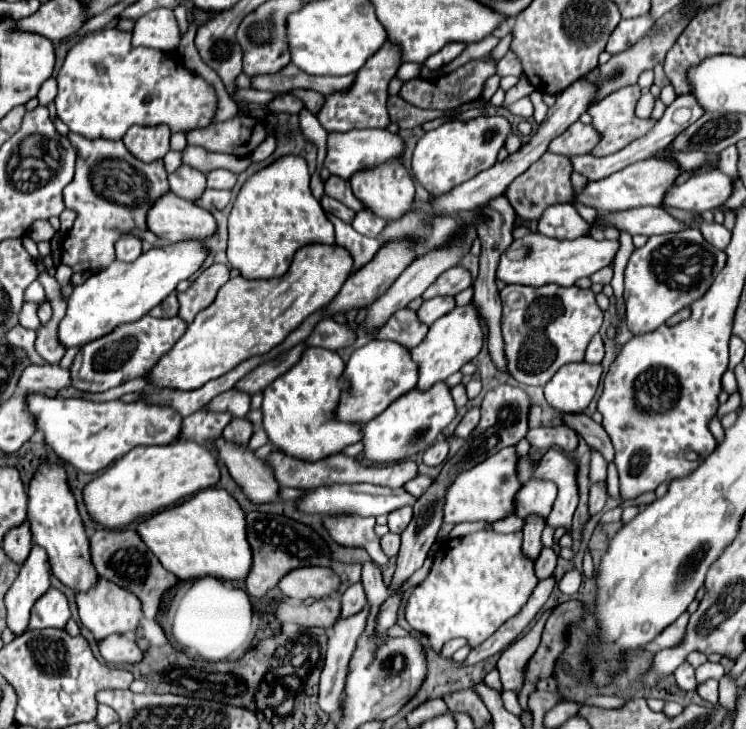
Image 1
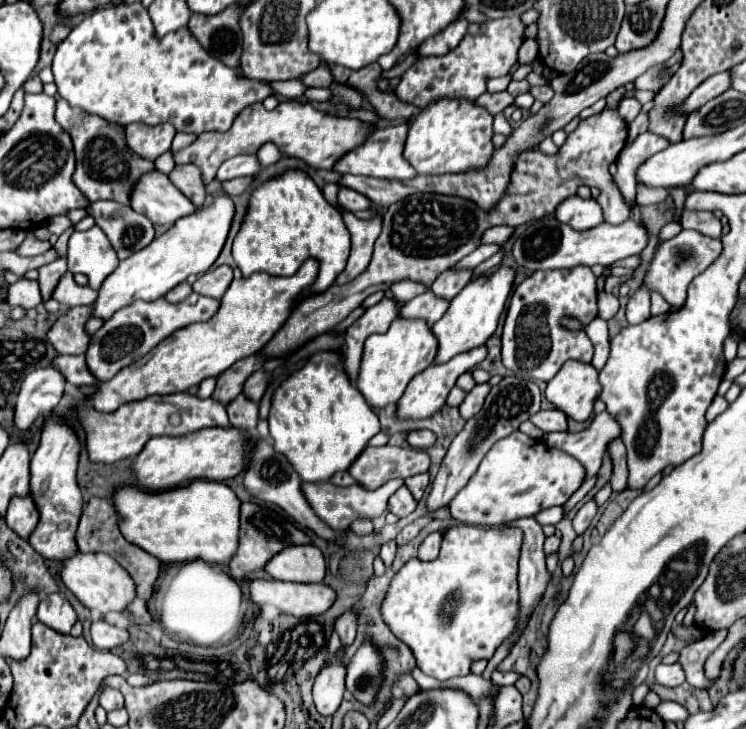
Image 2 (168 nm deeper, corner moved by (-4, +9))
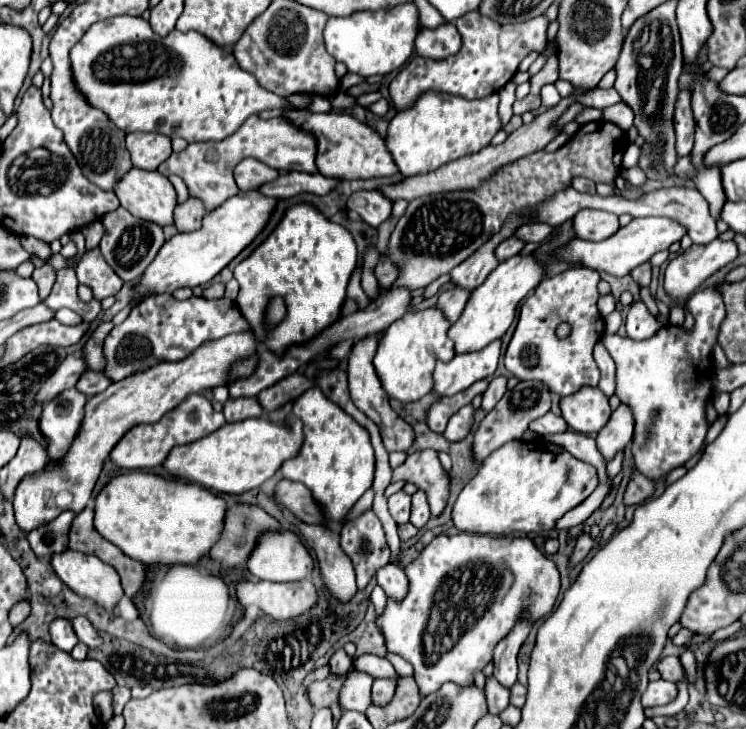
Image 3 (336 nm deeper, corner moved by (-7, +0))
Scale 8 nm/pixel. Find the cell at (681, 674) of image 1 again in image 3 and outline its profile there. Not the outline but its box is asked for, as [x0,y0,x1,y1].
[642,681,678,707]

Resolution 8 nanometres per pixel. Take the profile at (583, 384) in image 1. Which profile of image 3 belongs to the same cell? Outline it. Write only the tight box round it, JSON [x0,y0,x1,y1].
[560,385,612,435]

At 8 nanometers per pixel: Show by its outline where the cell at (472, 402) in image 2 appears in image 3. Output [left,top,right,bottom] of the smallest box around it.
[480,377,506,411]

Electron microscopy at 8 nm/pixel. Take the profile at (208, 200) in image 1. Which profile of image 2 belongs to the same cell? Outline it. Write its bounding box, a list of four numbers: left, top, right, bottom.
[223,176,253,196]

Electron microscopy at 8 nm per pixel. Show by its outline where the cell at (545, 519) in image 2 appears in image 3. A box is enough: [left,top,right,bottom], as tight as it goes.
[556,469,610,531]

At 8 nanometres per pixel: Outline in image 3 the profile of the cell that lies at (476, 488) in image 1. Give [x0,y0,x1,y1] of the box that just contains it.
[452,441,598,535]

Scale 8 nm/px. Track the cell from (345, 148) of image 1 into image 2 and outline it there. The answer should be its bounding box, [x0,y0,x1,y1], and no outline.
[173,100,373,186]

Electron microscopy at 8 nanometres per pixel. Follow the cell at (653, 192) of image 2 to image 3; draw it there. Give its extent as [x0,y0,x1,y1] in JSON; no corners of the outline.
[624,167,648,187]

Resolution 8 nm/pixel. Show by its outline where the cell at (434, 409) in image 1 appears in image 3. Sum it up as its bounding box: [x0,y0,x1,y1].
[432,341,500,397]

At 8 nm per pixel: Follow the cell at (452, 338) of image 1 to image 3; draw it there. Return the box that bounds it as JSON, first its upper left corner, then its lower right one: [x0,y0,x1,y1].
[448,255,544,355]

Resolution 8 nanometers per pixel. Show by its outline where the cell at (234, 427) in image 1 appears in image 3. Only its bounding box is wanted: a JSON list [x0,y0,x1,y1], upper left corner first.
[224,397,264,423]

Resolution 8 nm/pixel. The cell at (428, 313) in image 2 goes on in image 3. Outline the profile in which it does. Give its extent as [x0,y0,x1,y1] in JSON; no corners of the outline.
[434,287,470,323]

